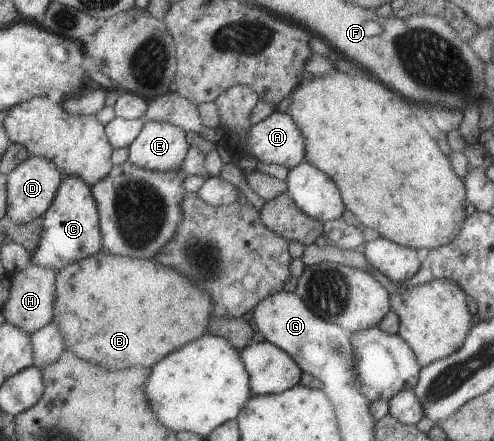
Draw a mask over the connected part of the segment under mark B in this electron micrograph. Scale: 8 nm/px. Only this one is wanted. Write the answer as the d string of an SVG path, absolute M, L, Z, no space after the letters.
M99 251L93 256L72 262L56 273L53 321L63 335L66 350L107 370L122 371L127 366L131 368L137 364L151 368L170 352L208 332L213 315L211 298L179 272L157 264L153 259L129 258Z

